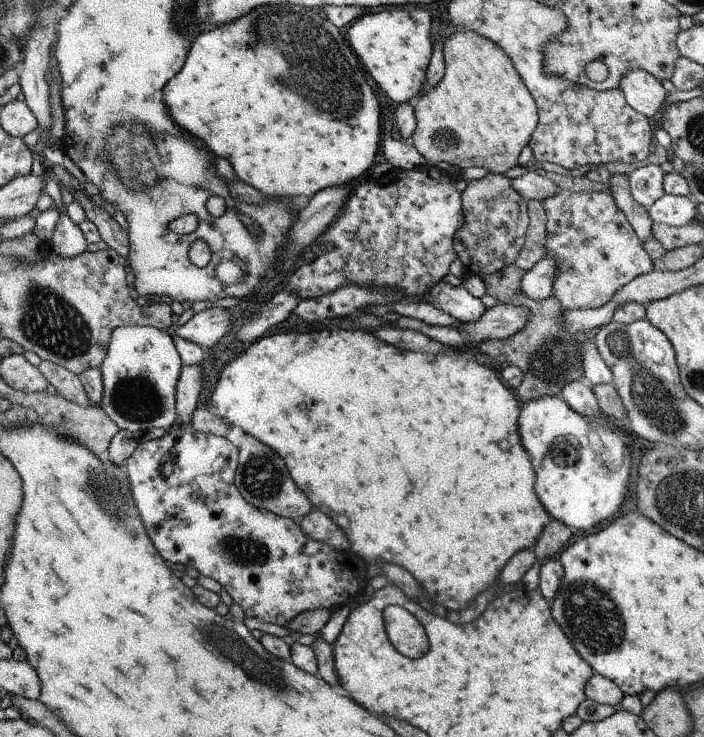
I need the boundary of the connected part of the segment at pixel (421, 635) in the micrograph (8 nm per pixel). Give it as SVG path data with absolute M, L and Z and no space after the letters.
M389 604L382 611L385 632L392 646L404 656L416 659L424 656L428 637L416 617L399 604Z

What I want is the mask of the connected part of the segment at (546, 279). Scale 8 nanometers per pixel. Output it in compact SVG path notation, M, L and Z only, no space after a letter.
M546 257L539 260L521 280L523 293L532 300L544 300L553 296L553 280L557 275L554 259Z

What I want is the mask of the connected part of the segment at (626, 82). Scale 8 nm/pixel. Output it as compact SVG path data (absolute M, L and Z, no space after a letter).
M644 69L627 70L620 79L619 88L626 102L648 118L662 108L668 95L662 83Z

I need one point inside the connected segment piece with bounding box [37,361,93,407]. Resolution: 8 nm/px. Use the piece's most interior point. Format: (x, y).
(66, 383)

